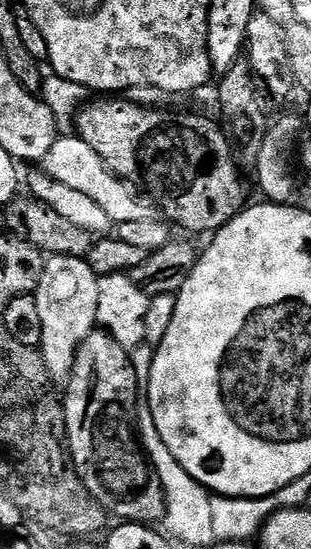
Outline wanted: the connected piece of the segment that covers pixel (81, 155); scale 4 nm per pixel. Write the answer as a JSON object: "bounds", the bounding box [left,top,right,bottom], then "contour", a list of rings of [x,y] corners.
{"bounds":[43,136,158,224],"contour":[[[58,136],[55,144],[51,144],[51,152],[47,152],[43,160],[43,170],[49,177],[59,180],[59,184],[67,184],[70,188],[83,192],[83,196],[91,196],[91,200],[95,200],[95,204],[99,204],[99,208],[103,208],[103,212],[107,212],[107,216],[111,216],[115,224],[158,217],[158,207],[148,197],[143,196],[134,183],[116,178],[105,167],[99,152],[95,152],[95,148],[91,148],[91,144],[87,144],[82,138]]]}

